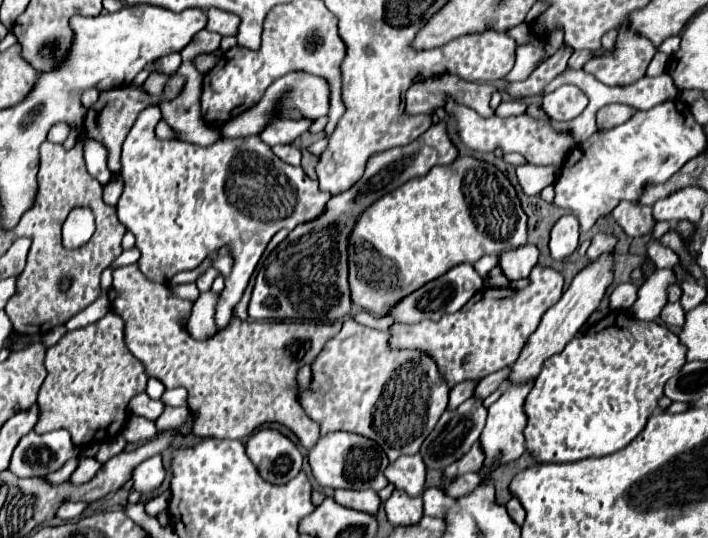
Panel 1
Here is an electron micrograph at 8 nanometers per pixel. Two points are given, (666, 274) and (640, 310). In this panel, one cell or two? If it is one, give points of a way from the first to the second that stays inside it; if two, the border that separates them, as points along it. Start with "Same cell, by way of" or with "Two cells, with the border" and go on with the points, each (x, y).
Same cell, by way of (652, 294)

